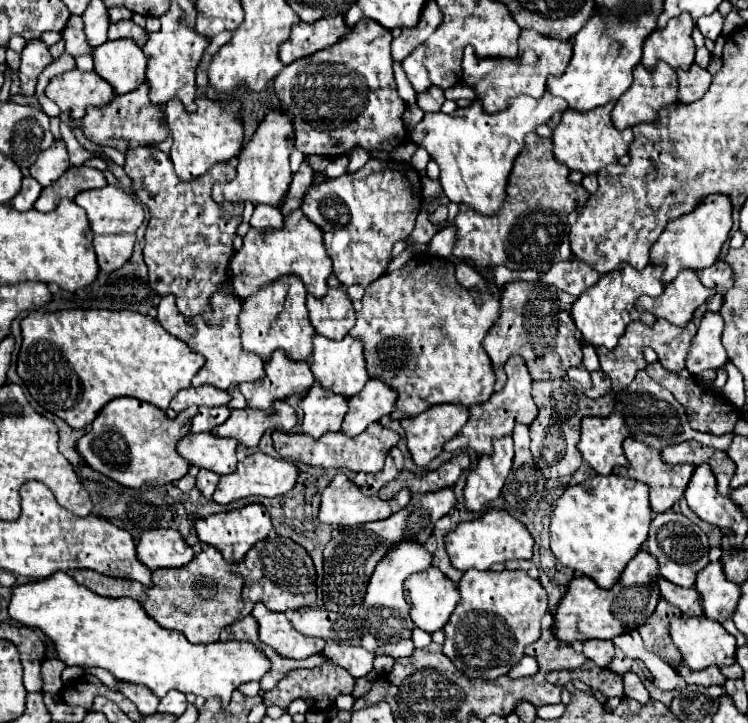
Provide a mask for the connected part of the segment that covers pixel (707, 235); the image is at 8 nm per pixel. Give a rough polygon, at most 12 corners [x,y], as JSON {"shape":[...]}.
{"shape":[[712,195],[674,219],[650,249],[664,285],[718,259],[728,197]]}

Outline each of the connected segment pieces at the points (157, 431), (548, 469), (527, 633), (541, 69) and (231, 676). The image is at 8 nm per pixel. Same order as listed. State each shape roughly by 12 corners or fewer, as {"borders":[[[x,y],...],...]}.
{"borders":[[[112,399],[76,441],[80,457],[124,487],[188,473],[176,443],[196,407],[168,419]],[[556,381],[534,383],[540,409],[530,451],[546,479],[572,475],[586,415],[610,415],[594,401]],[[466,571],[442,629],[466,677],[496,679],[540,637],[524,571]],[[524,29],[516,61],[464,49],[462,81],[486,113],[518,95],[542,97],[572,45]],[[58,571],[8,613],[68,667],[220,697],[270,661],[248,641],[192,645],[136,599]]]}

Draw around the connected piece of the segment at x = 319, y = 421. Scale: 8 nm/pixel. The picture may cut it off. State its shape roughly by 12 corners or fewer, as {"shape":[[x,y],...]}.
{"shape":[[318,381],[300,401],[302,433],[340,431],[348,399]]}

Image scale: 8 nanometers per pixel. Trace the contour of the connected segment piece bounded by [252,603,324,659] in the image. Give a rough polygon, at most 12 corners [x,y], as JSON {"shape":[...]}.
{"shape":[[256,603],[260,641],[280,657],[322,653],[324,639],[296,633],[284,613]]}

